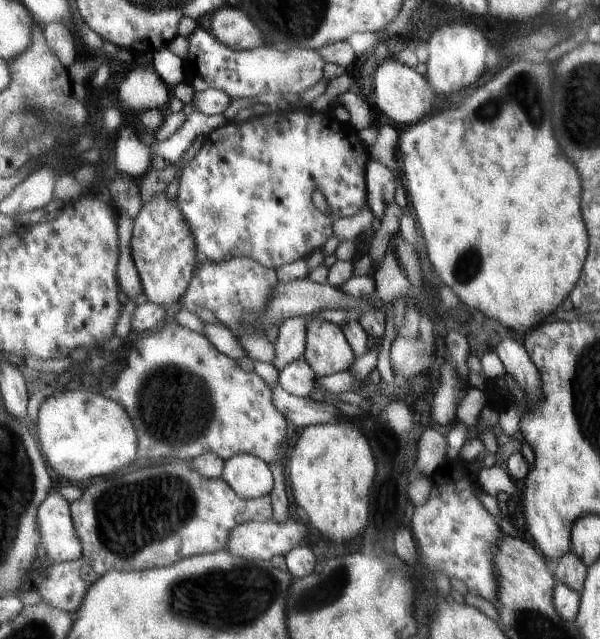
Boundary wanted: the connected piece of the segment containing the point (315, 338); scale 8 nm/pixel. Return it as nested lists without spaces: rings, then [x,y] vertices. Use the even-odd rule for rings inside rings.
[[[312,318],[306,332],[305,355],[315,377],[324,378],[348,371],[356,360],[355,351],[348,343],[341,327],[322,318]]]

